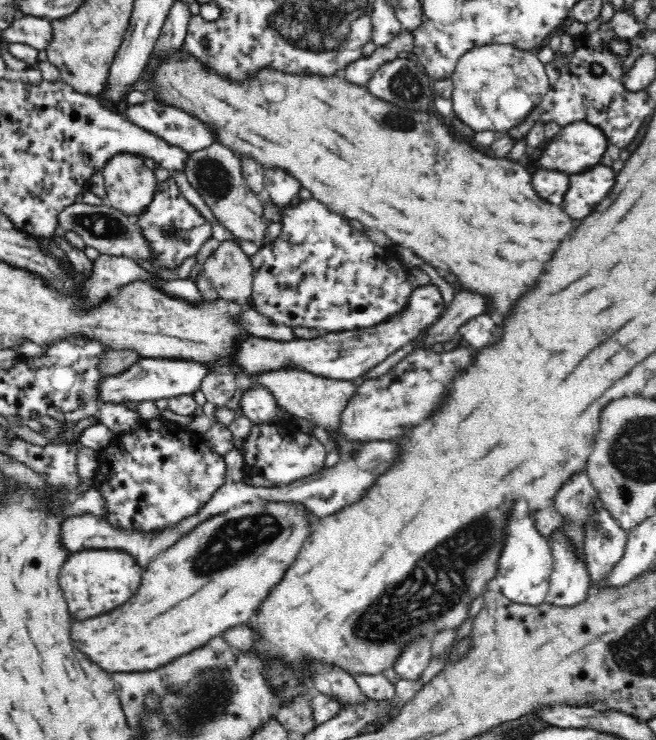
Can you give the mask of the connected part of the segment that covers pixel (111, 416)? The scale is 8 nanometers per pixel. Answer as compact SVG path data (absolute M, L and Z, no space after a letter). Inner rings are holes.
M102 404L96 416L100 419L99 423L109 428L116 437L130 434L142 420L142 416L123 404Z

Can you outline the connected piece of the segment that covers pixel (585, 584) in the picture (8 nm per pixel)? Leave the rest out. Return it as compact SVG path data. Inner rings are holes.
M554 529L549 543L553 570L546 601L554 605L574 606L588 596L591 580L587 562L580 557L580 549L564 529Z

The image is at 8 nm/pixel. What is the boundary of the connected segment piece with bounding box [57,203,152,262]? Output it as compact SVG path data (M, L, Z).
M72 204L60 212L57 225L66 233L81 236L87 246L100 251L101 255L124 256L136 262L140 259L149 261L152 258L152 252L139 231L140 227L136 225L136 218L124 215L116 208L108 208L106 205Z

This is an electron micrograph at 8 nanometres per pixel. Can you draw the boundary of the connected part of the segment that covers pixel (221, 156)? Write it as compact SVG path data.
M218 142L204 150L190 153L190 162L184 173L190 185L198 191L210 208L218 223L240 240L253 242L262 249L268 245L266 236L268 236L270 222L268 218L264 220L263 202L244 180L240 159L235 151Z

